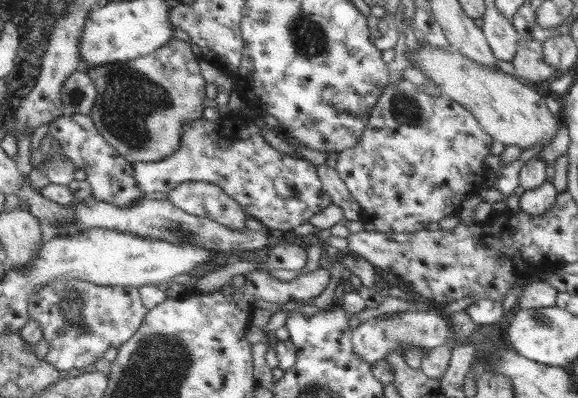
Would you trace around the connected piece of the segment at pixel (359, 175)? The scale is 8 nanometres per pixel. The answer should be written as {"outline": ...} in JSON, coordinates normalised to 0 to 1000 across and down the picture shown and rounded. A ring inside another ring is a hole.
{"outline":[[[704,201],[670,216],[652,246],[631,322],[614,367],[583,387],[580,432],[597,457],[611,503],[625,523],[625,543],[652,583],[663,588],[715,588],[735,578],[739,563],[798,533],[798,508],[808,487],[829,482],[839,457],[836,402],[846,387],[853,347],[829,317],[822,291],[773,241],[739,241]]]}

